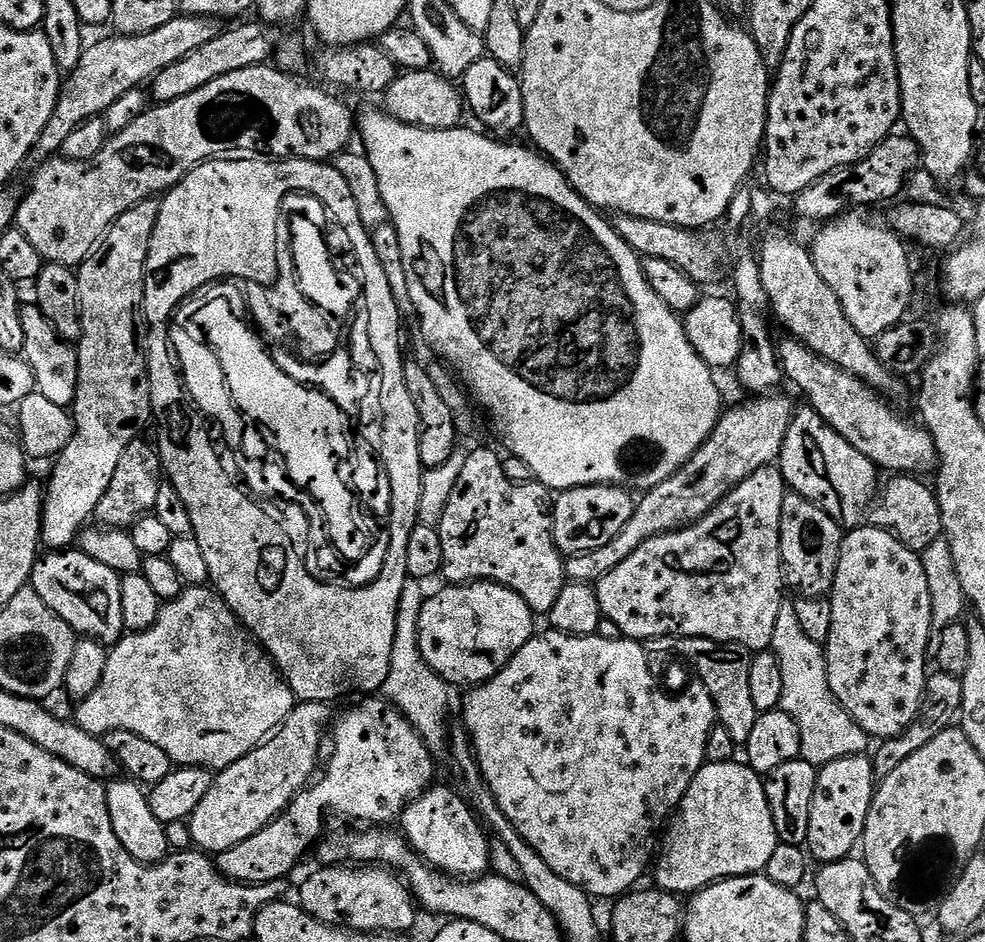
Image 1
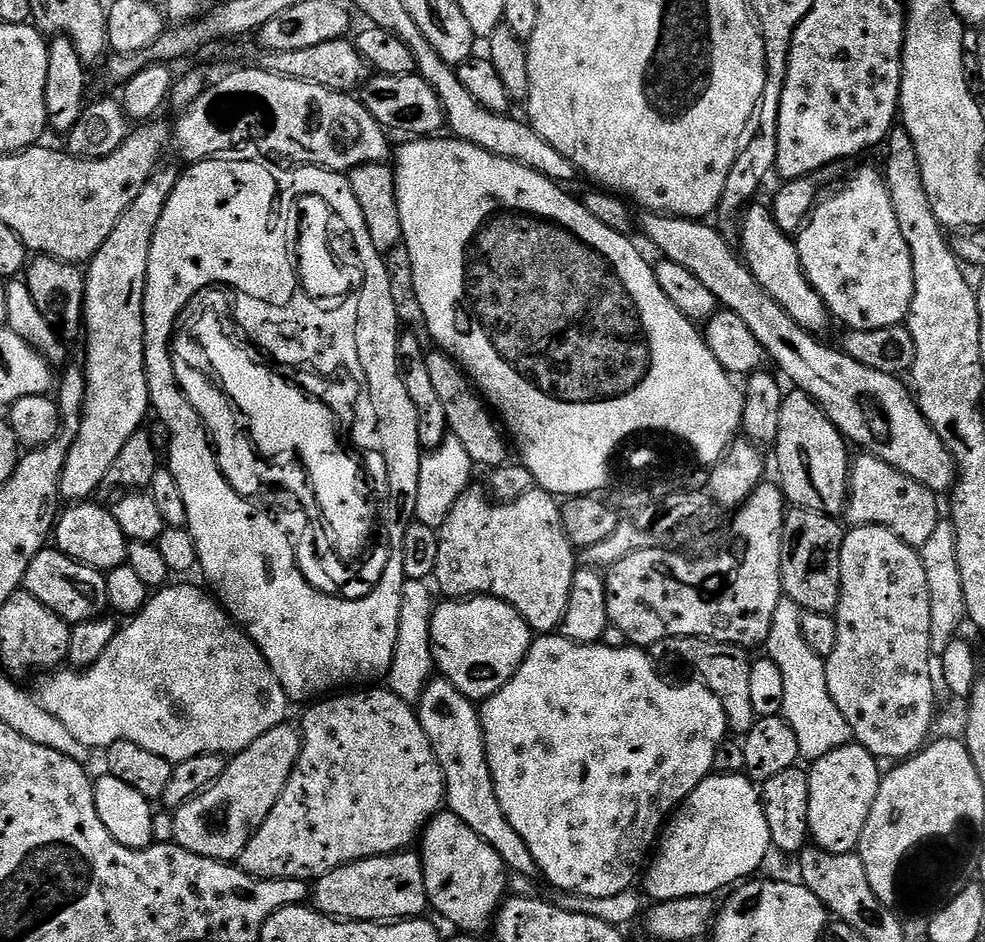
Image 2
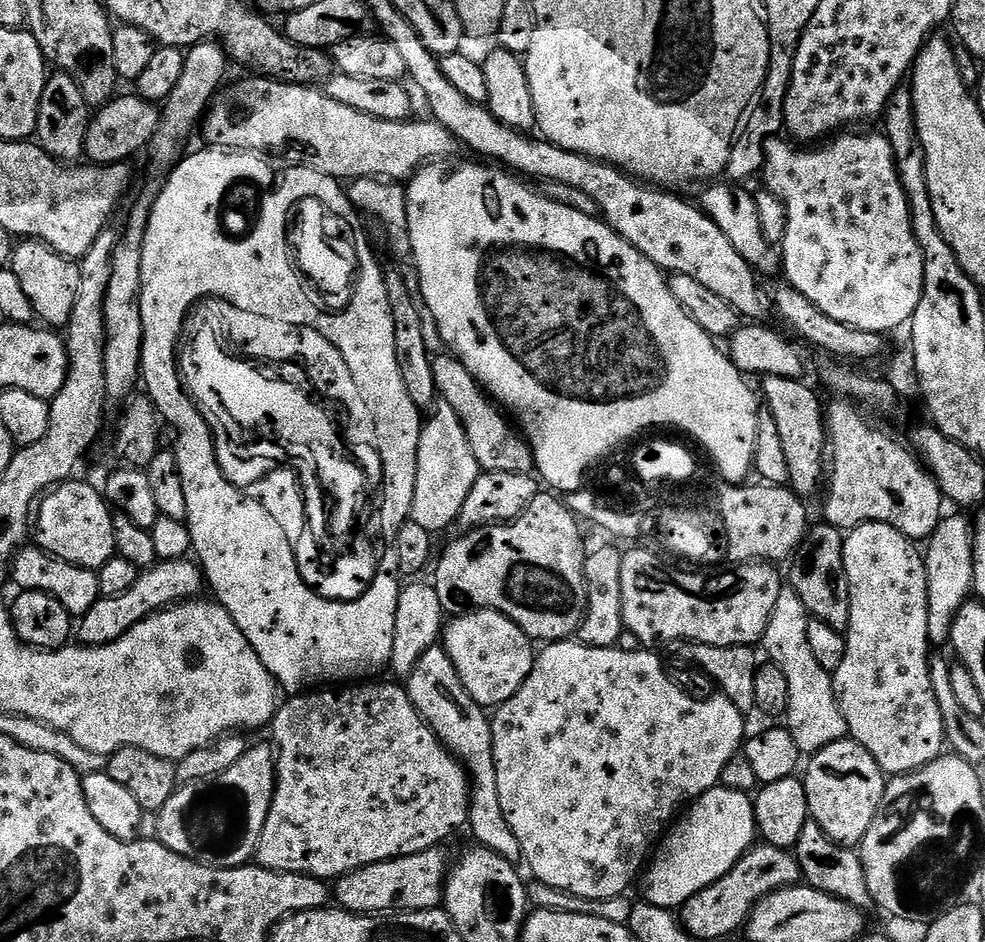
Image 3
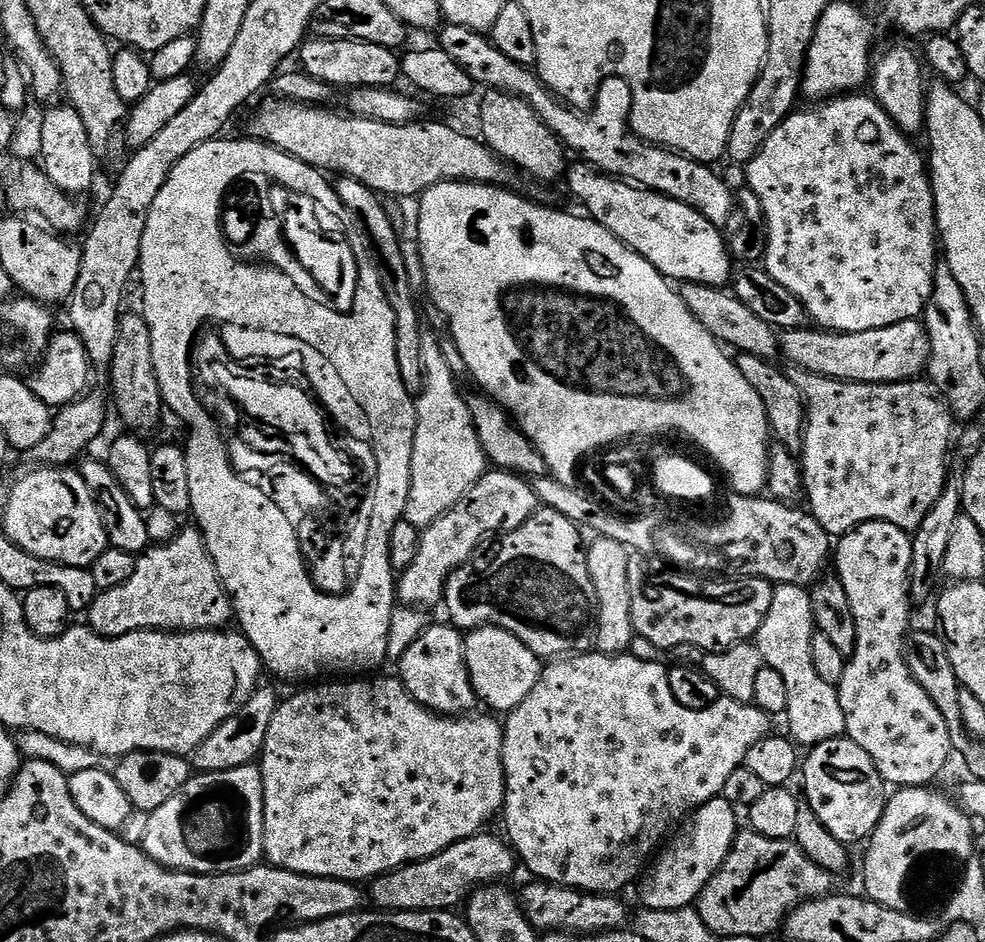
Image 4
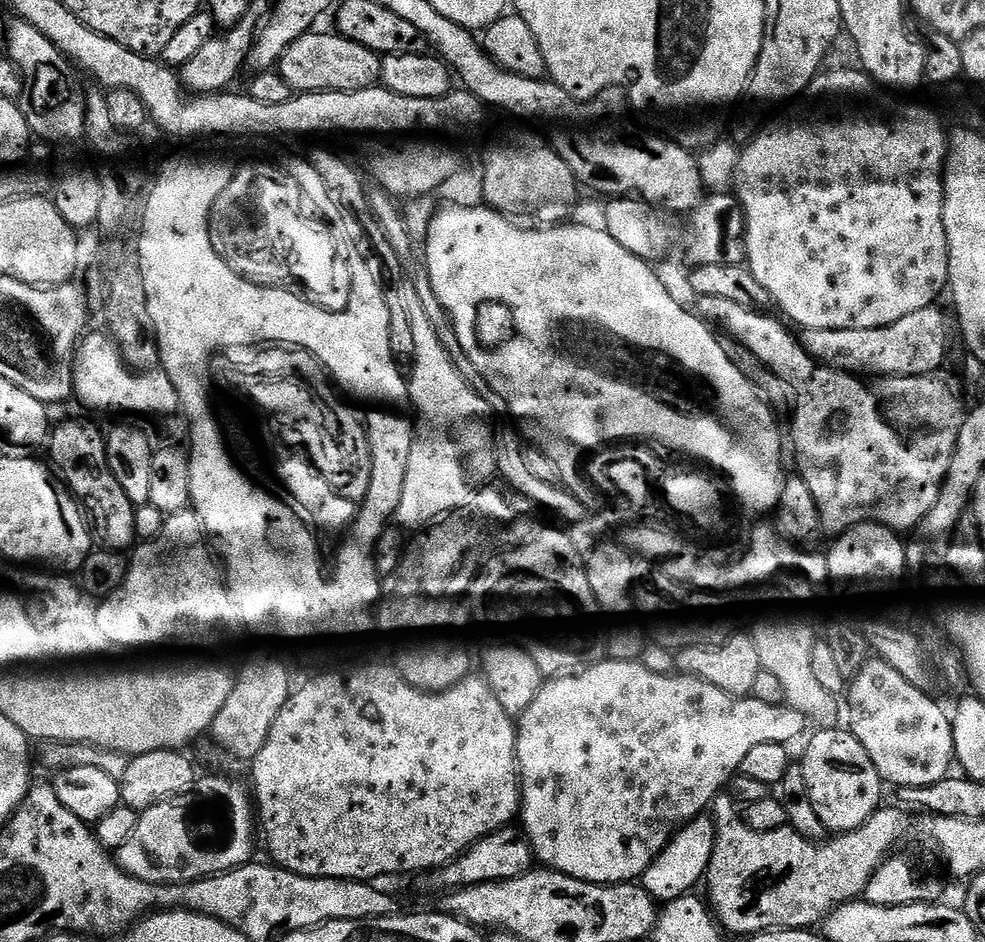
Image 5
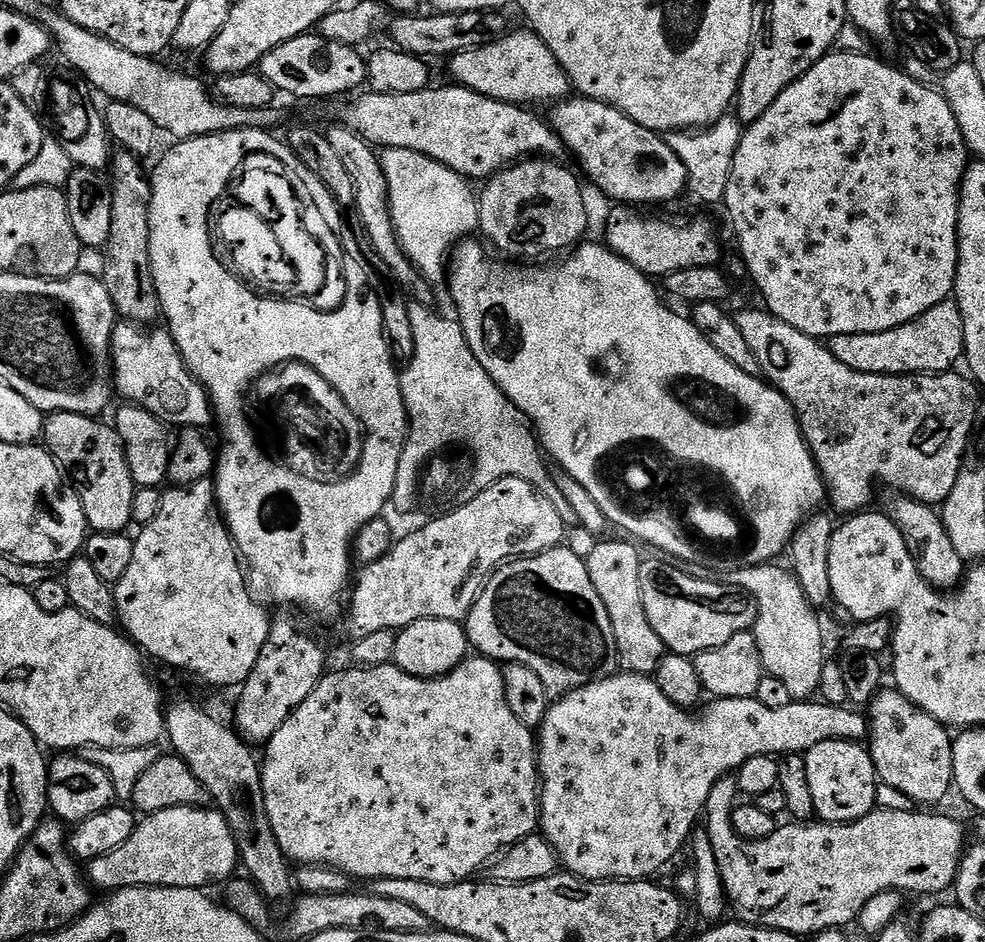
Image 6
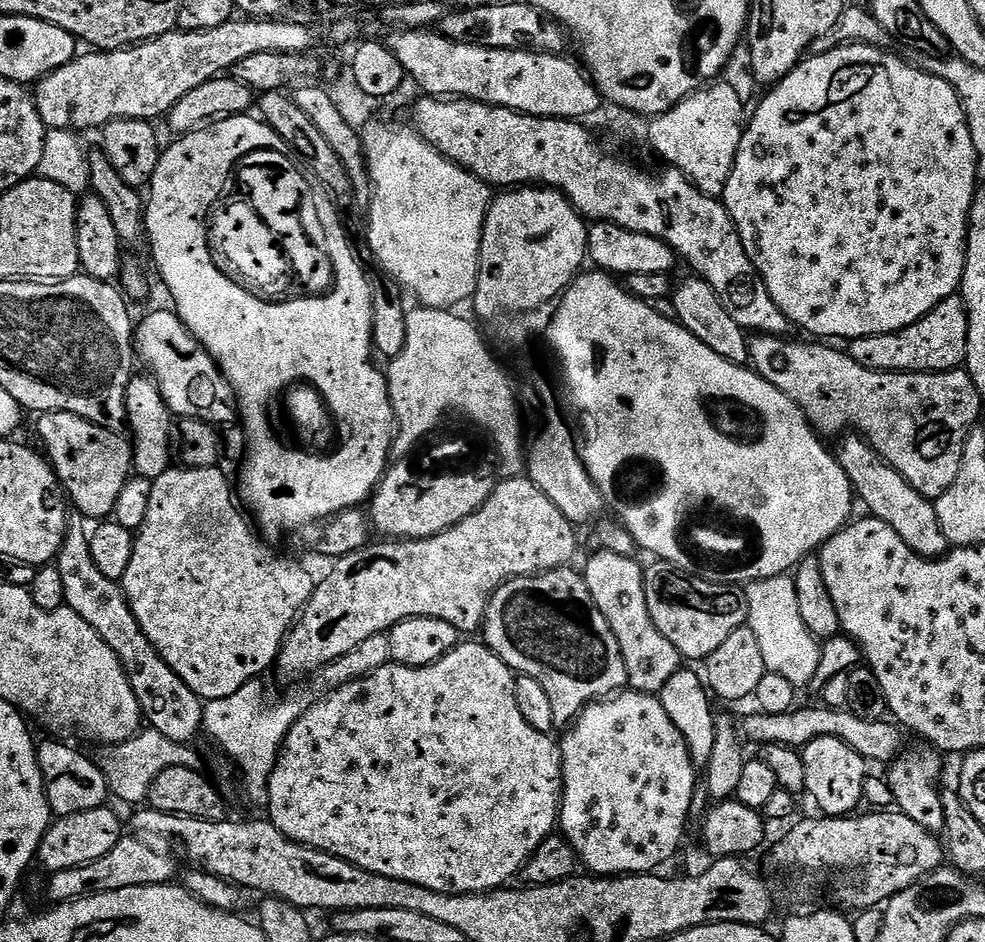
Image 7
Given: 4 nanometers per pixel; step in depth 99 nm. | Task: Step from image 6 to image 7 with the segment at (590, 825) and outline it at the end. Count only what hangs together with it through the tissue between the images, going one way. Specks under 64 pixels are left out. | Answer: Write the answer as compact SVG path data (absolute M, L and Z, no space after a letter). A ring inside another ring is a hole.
M621 691L611 698L598 700L588 705L575 720L572 721L564 740L559 741L560 753L562 754L562 774L564 775L564 795L560 798L560 815L558 828L562 835L572 843L572 849L576 851L579 863L584 864L589 873L600 878L615 878L618 876L635 876L637 874L652 874L664 863L671 861L681 851L680 843L684 840L684 827L689 827L689 814L691 798L694 796L698 783L698 769L691 760L690 750L684 741L669 714L663 709L662 702L655 695L647 692ZM800 706L786 714L755 715L742 724L742 728L747 739L749 741L752 739L756 746L788 744L791 748L800 750L814 738L833 736L846 742L846 746L850 746L862 759L873 765L884 764L883 766L891 765L892 761L906 748L906 744L904 744L905 733L895 723L888 724L887 719L863 720L847 710L832 711L823 706L817 706L817 708Z

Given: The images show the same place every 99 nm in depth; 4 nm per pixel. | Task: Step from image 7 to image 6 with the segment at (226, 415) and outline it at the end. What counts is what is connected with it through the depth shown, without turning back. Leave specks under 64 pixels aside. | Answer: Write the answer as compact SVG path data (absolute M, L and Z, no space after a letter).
M119 321L116 326L115 330L112 332L112 362L113 362L113 383L115 391L117 395L120 395L124 398L125 401L129 403L135 403L139 405L141 408L144 408L146 411L154 414L158 417L161 421L165 423L165 425L173 426L172 424L176 424L175 427L177 429L182 428L199 428L201 430L207 429L207 424L210 425L213 423L214 420L214 413L212 410L212 402L208 399L208 391L200 385L200 381L196 379L195 376L192 375L191 372L188 371L184 359L182 358L182 354L178 350L176 343L173 341L172 335L168 332L167 329L161 328L161 330L156 330L157 328L147 330L145 327L134 323L133 321Z

